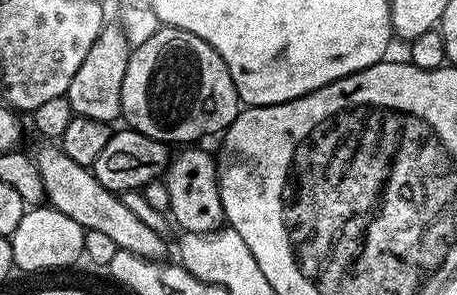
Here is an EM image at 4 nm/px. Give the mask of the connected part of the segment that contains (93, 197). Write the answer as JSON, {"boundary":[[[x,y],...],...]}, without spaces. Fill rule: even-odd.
{"boundary":[[[47,145],[51,147],[43,147],[39,152],[34,152],[33,158],[37,169],[41,173],[41,181],[45,185],[45,193],[47,194],[46,202],[50,206],[55,207],[61,213],[65,213],[65,217],[73,217],[73,221],[77,221],[77,225],[81,225],[84,231],[92,231],[98,229],[101,233],[105,233],[110,240],[119,246],[120,251],[128,251],[137,257],[145,257],[156,261],[162,260],[163,255],[167,251],[164,236],[158,235],[153,229],[149,229],[149,225],[144,225],[141,220],[131,212],[125,205],[125,201],[116,192],[105,189],[105,185],[101,185],[101,181],[97,181],[94,170],[77,165],[77,161],[72,161],[70,157],[65,157],[65,153],[58,146]]]}

